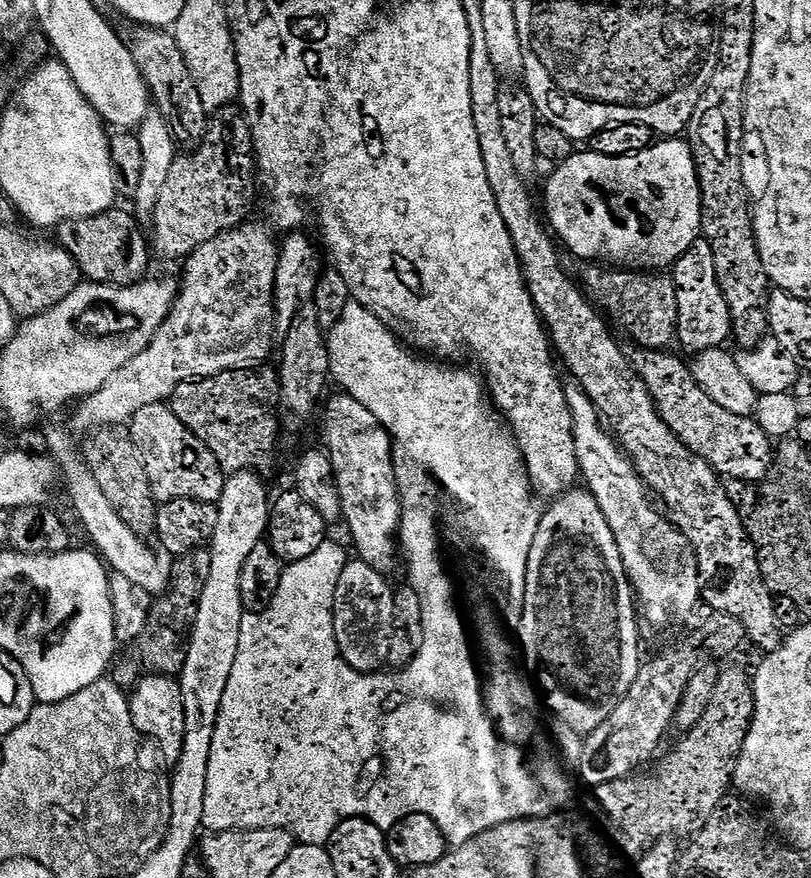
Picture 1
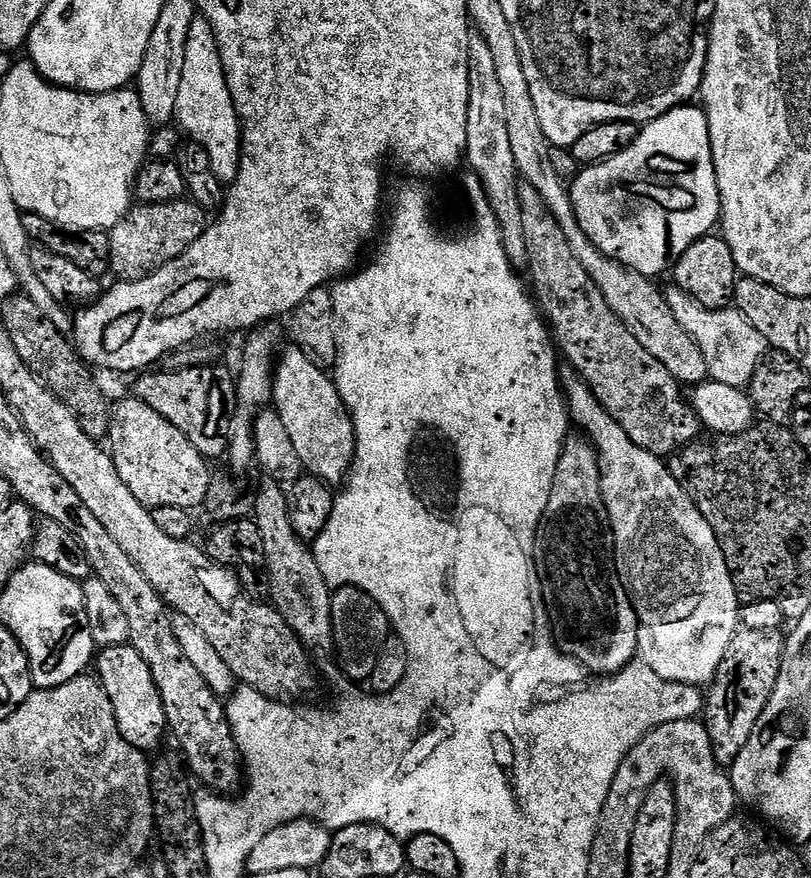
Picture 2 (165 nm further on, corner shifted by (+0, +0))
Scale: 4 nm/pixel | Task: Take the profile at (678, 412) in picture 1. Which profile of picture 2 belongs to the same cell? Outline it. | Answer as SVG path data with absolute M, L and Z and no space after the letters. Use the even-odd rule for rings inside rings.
M525 182L516 184L518 206L521 207L522 234L525 238L525 254L527 256L528 276L532 279L532 288L536 291L536 300L552 327L552 336L560 347L562 355L568 359L567 367L574 371L586 387L594 394L594 398L605 408L610 418L621 426L630 440L642 450L653 452L661 458L668 458L675 448L684 448L691 440L696 440L702 433L700 419L692 409L687 399L680 397L681 385L654 358L636 338L630 334L630 330L617 318L614 310L604 298L598 286L586 274L586 270L570 246L566 246L566 234L561 221L545 203L542 195L534 186Z

